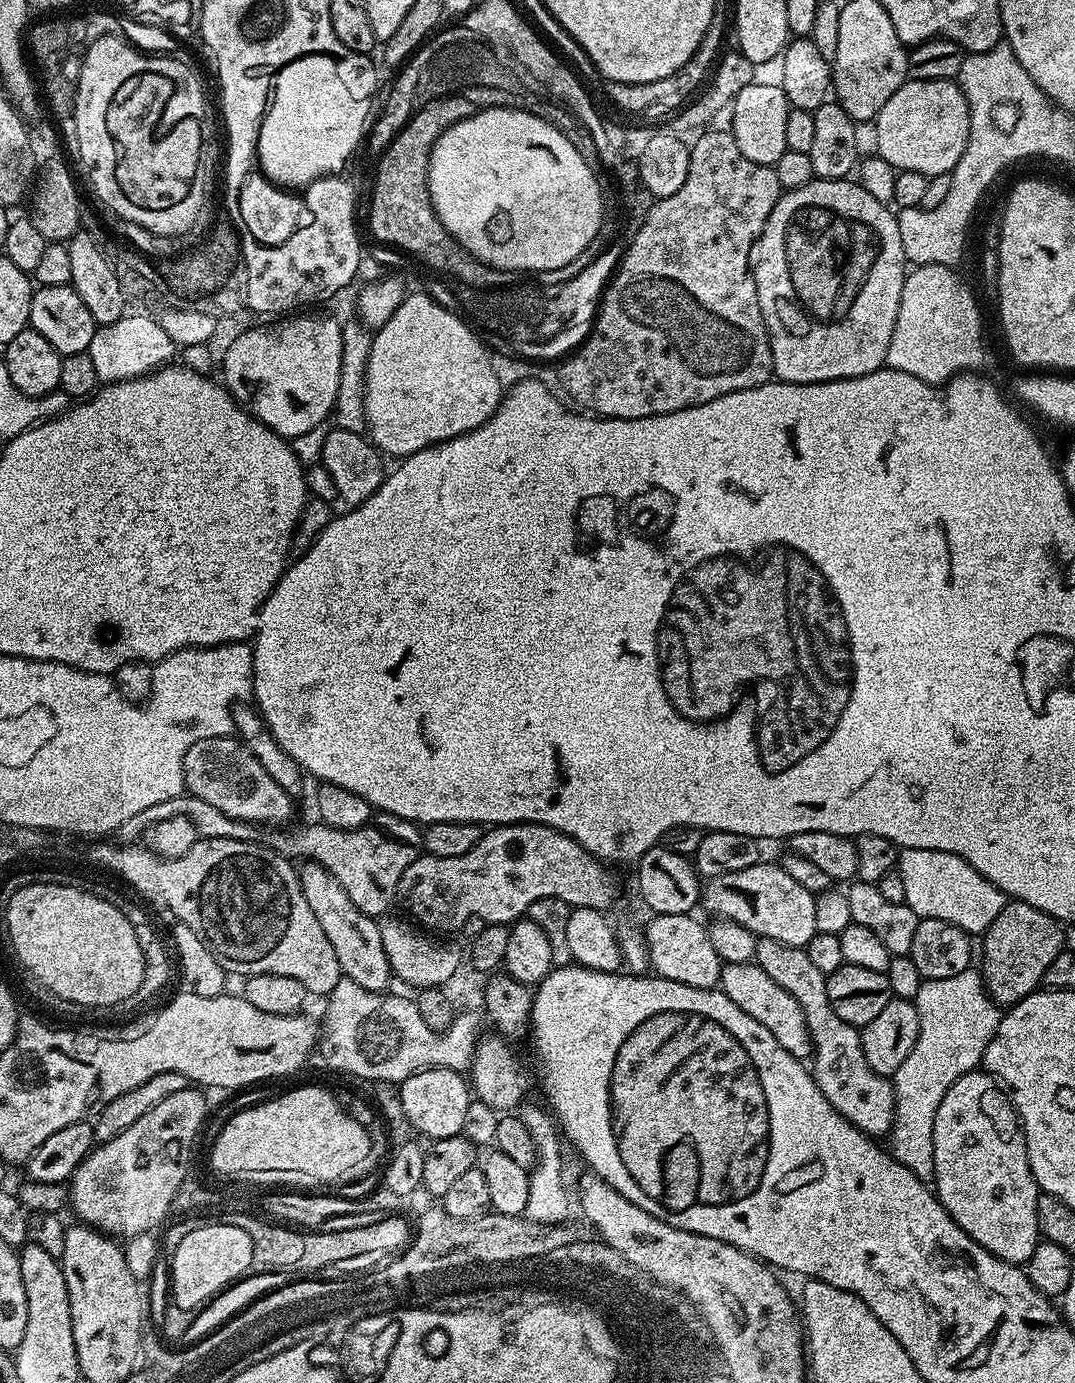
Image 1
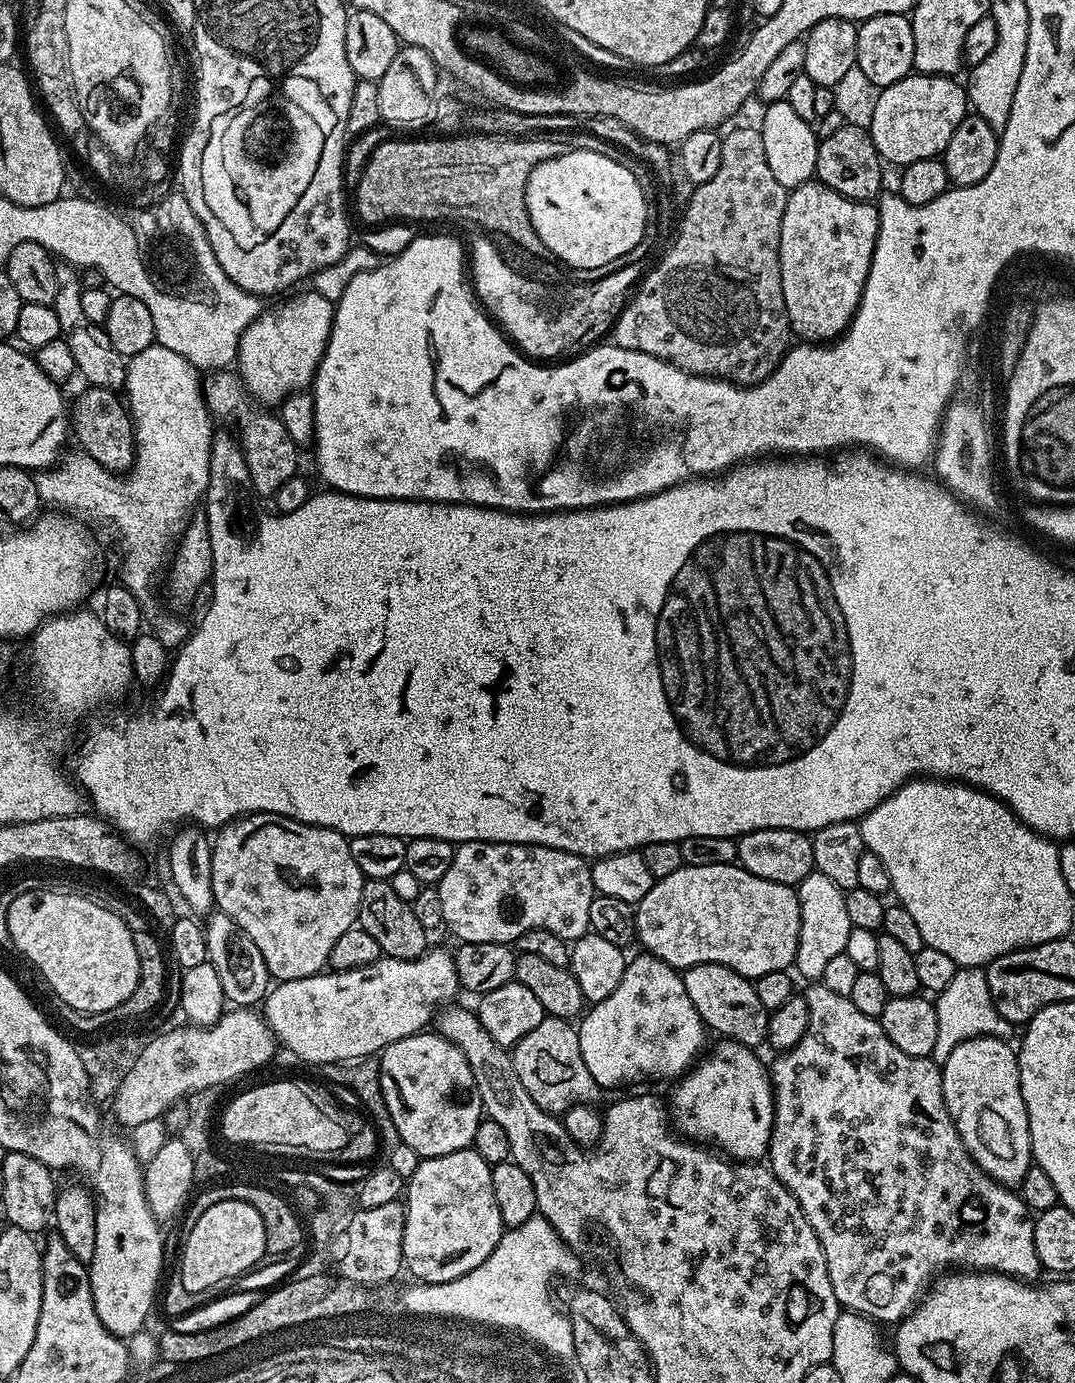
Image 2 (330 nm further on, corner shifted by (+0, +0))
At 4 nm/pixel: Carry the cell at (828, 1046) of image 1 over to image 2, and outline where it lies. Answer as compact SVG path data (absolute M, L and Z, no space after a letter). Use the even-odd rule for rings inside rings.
M812 982L807 985L808 989L803 989L802 995L806 998L806 1004L810 1010L810 1026L806 1030L806 1034L802 1038L802 1042L798 1046L788 1049L787 1052L777 1055L776 1061L771 1061L770 1075L772 1078L772 1096L776 1100L776 1113L772 1119L772 1137L768 1143L766 1153L767 1163L770 1165L770 1171L777 1176L780 1183L787 1186L790 1194L794 1194L794 1198L798 1202L798 1206L802 1210L802 1214L806 1214L806 1222L810 1222L810 1226L814 1230L814 1234L818 1238L818 1242L822 1246L822 1250L826 1254L826 1266L830 1274L830 1282L834 1286L834 1298L838 1298L841 1309L849 1312L856 1312L859 1316L866 1316L873 1322L881 1322L885 1320L889 1326L895 1325L904 1319L921 1300L924 1299L926 1293L932 1288L934 1281L941 1274L947 1273L949 1270L979 1270L982 1272L1000 1272L1004 1276L1015 1276L1017 1280L1027 1280L1036 1282L1041 1279L1042 1269L1040 1267L1040 1259L1038 1258L1038 1250L1034 1250L1034 1230L1032 1229L1034 1220L1030 1215L1024 1199L1020 1197L1019 1191L1013 1190L1011 1187L998 1183L994 1178L990 1178L979 1168L974 1162L974 1158L966 1150L966 1146L962 1142L962 1138L958 1134L958 1130L952 1121L950 1110L946 1106L946 1098L942 1090L942 1068L937 1061L927 1056L911 1056L910 1054L902 1054L902 1050L898 1050L898 1046L894 1046L894 1042L890 1042L890 1038L886 1038L886 1034L882 1030L879 1019L862 1014L862 1010L858 1010L858 1006L854 1006L854 1002L849 996L842 994L834 994L834 990L826 990L826 986L819 982Z

